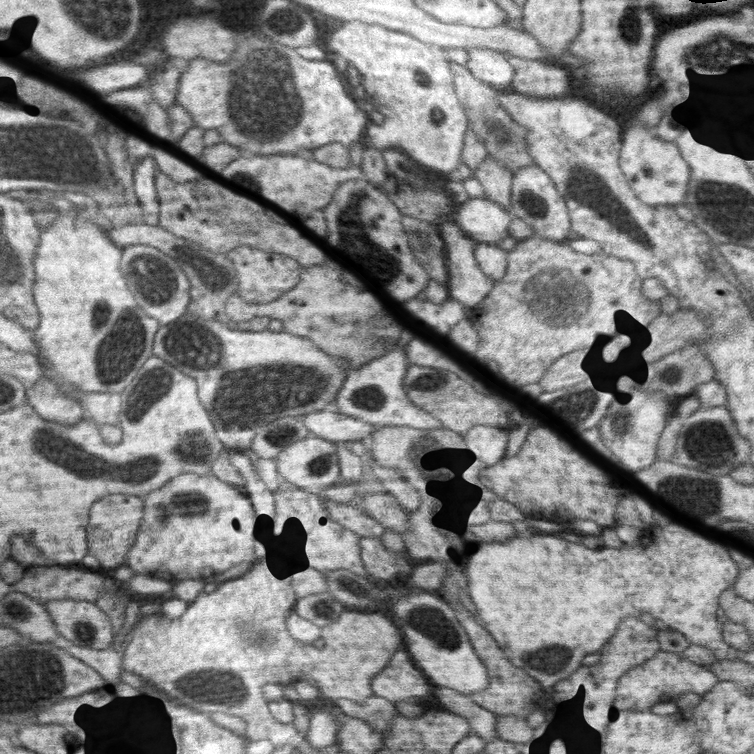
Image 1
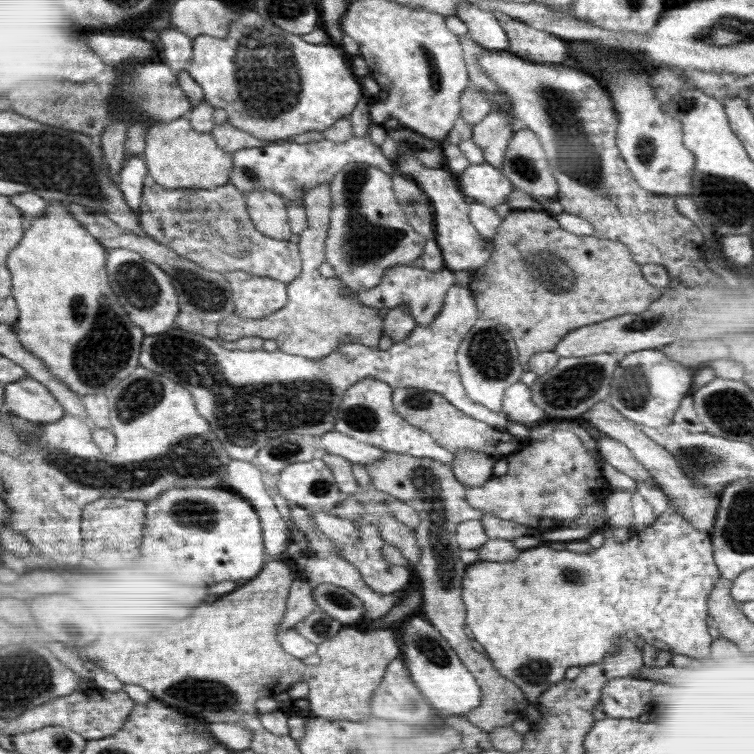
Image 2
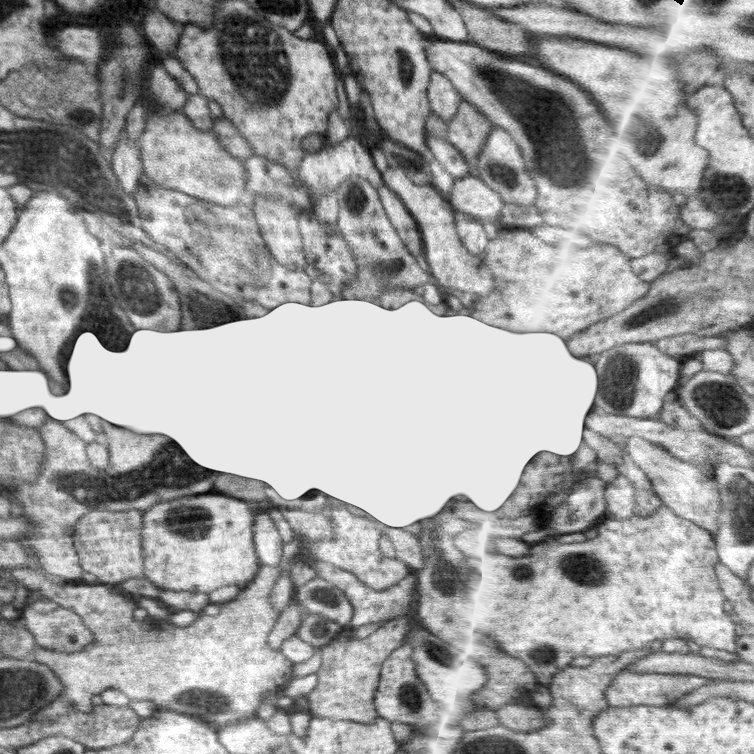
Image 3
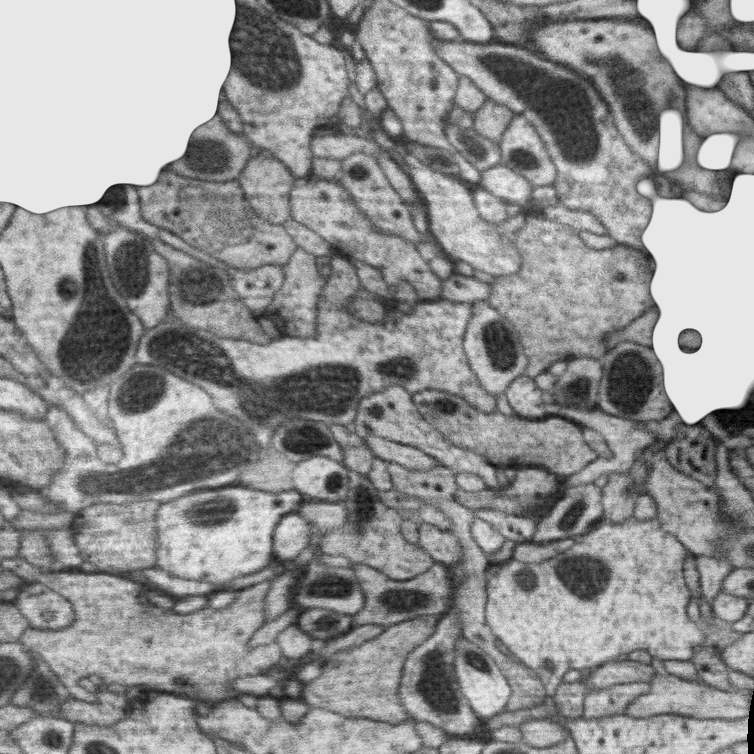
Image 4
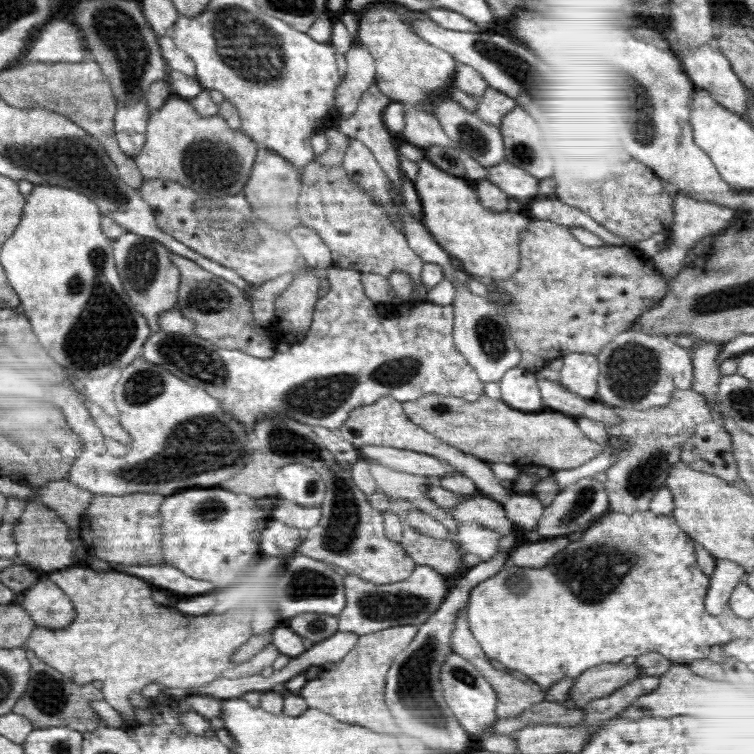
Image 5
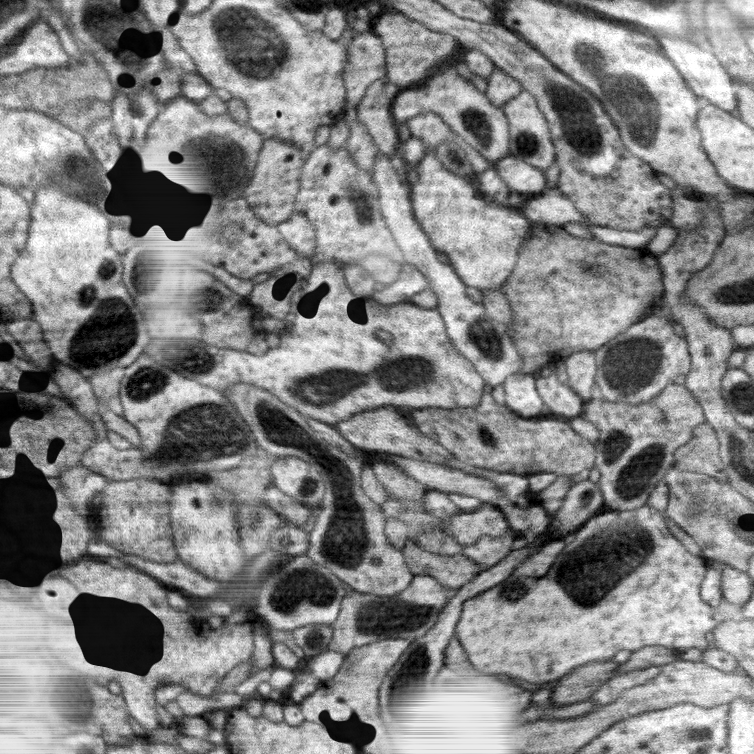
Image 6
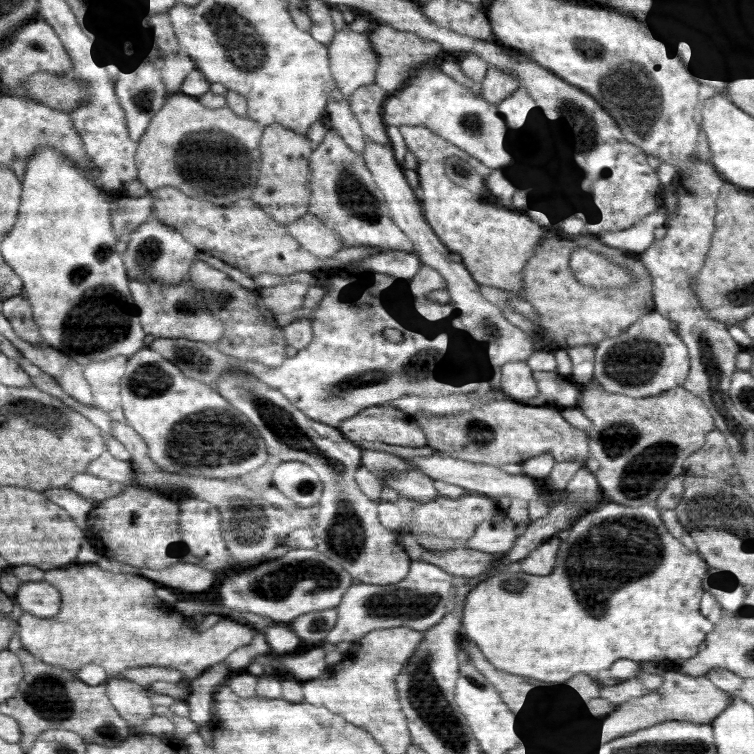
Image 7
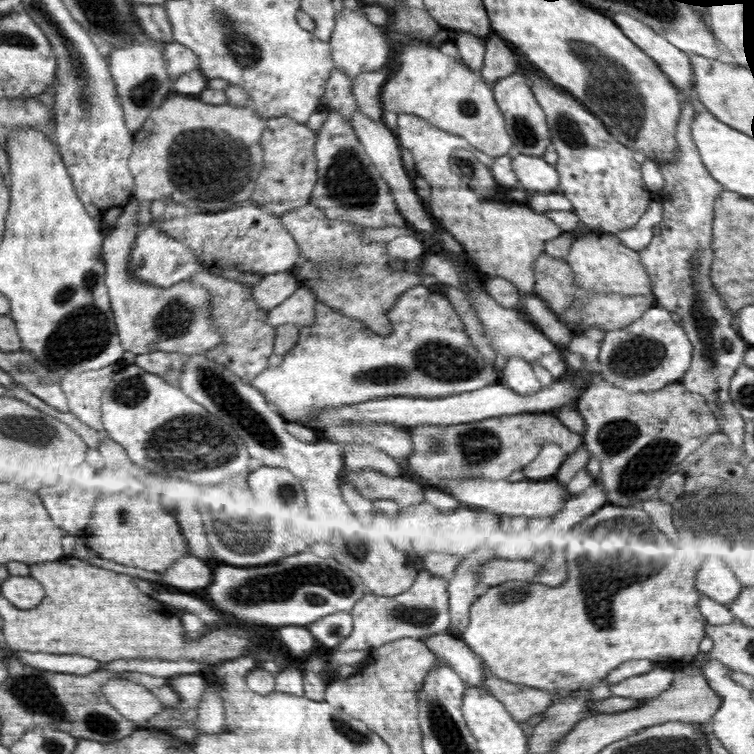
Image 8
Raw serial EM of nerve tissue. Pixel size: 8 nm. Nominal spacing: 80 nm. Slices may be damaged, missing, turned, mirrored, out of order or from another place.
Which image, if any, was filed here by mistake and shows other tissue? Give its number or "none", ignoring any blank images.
none

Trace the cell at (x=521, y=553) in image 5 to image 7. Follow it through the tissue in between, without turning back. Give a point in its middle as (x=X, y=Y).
(x=542, y=561)

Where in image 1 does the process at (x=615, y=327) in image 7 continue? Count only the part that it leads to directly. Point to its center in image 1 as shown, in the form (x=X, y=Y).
(x=545, y=305)

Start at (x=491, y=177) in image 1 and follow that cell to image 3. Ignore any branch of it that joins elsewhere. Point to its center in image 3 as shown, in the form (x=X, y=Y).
(x=468, y=128)

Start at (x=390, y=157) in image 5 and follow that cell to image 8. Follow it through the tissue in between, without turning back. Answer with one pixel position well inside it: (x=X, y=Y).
(x=368, y=87)

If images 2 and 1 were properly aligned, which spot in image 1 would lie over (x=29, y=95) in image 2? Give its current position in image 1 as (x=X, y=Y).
(x=30, y=85)

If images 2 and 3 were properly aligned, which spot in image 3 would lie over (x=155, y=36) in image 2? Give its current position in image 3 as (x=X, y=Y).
(x=147, y=32)

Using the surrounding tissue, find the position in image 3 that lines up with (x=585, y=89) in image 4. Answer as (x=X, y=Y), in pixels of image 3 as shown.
(x=576, y=104)

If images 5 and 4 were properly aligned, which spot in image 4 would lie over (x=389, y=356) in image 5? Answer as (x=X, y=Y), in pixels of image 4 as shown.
(x=397, y=350)

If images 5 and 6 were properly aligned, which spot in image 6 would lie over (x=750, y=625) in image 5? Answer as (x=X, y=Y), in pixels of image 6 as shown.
(x=750, y=614)

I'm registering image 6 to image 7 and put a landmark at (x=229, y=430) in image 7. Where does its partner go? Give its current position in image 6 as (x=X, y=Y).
(x=224, y=421)

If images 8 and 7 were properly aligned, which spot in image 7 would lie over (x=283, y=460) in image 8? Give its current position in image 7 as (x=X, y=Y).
(x=305, y=454)

